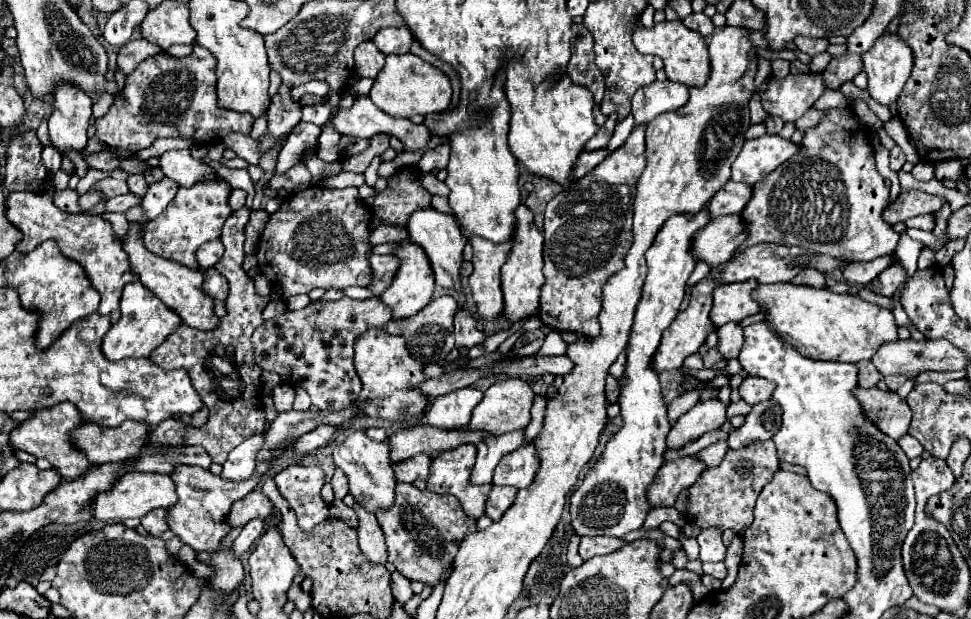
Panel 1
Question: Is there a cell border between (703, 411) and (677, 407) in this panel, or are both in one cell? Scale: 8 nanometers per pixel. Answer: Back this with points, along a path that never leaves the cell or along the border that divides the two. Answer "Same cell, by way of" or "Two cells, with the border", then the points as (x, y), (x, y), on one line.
Two cells, with the border (671, 425), (676, 423), (680, 416), (683, 416), (688, 410), (696, 406), (699, 401)

